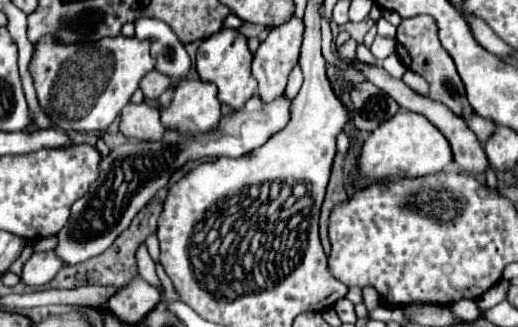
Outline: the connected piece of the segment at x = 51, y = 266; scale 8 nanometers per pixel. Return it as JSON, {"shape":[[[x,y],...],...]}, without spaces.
{"shape":[[[53,250],[49,252],[35,252],[27,264],[23,266],[21,272],[21,280],[29,286],[43,286],[47,284],[61,268],[61,260],[57,260],[57,256],[53,256]]]}

